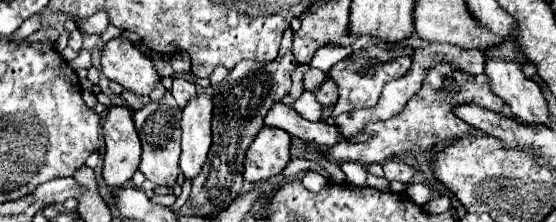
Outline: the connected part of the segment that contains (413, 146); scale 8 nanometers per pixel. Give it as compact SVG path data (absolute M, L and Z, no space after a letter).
M448 63L436 65L428 70L422 89L406 103L406 107L398 115L394 115L384 123L368 123L368 127L364 129L368 131L368 135L372 135L368 143L338 143L336 147L330 147L326 151L326 157L334 161L356 161L362 165L370 165L370 163L384 163L392 159L390 155L402 155L402 159L412 159L418 151L428 153L432 147L450 143L450 139L460 139L474 131L452 113L456 103L476 103L496 113L500 113L504 107L504 101L492 95L485 74L475 77L460 75L460 71Z

